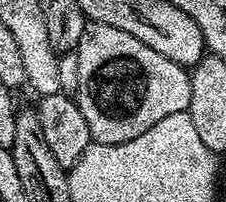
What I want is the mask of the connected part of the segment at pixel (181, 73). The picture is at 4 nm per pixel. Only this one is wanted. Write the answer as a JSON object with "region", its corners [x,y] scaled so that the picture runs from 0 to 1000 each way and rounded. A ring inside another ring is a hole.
{"region":[[[385,104],[336,257],[354,312],[336,495],[354,569],[389,604],[403,703],[566,708],[566,688],[637,668],[655,629],[690,629],[708,589],[836,545],[850,490],[836,356],[761,312],[761,292],[726,292],[708,252],[673,252],[655,213],[619,213],[602,173],[566,173],[566,153],[531,153],[509,124]]]}

